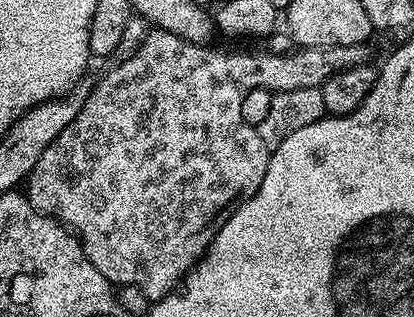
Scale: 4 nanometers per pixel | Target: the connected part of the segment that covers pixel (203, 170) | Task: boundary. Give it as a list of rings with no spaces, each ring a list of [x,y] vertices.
[[[153,28],[151,32],[145,36],[143,43],[134,50],[134,52],[127,54],[100,82],[95,86],[91,86],[88,98],[84,100],[84,105],[78,111],[78,115],[70,123],[70,127],[66,127],[60,132],[59,135],[54,139],[54,143],[50,143],[50,147],[46,147],[46,151],[42,151],[42,155],[38,159],[38,163],[34,163],[32,172],[28,174],[26,178],[26,196],[28,202],[30,202],[34,208],[37,209],[39,213],[45,213],[48,217],[55,217],[57,221],[62,225],[68,226],[69,229],[73,230],[77,237],[80,238],[80,242],[84,245],[84,254],[90,259],[90,263],[94,263],[94,267],[100,269],[102,276],[107,277],[109,281],[115,283],[117,286],[122,285],[133,285],[138,287],[145,293],[150,299],[159,299],[168,296],[169,293],[173,292],[183,282],[184,278],[187,277],[191,269],[194,269],[199,263],[201,257],[208,252],[208,245],[213,239],[213,234],[211,232],[204,233],[208,228],[211,230],[213,226],[217,224],[218,219],[225,216],[226,211],[231,210],[233,207],[240,204],[241,201],[247,201],[248,198],[254,196],[258,191],[258,187],[262,183],[264,178],[264,172],[268,166],[268,158],[270,156],[270,149],[264,145],[262,139],[257,135],[251,135],[251,137],[228,137],[228,128],[231,127],[232,121],[234,123],[240,121],[240,116],[242,115],[242,99],[246,99],[246,95],[250,91],[255,89],[271,89],[273,91],[283,90],[283,89],[296,89],[296,88],[306,88],[308,86],[321,86],[328,77],[332,76],[334,73],[340,73],[344,69],[353,69],[359,65],[369,64],[373,60],[371,44],[365,43],[363,45],[328,45],[325,49],[322,47],[310,47],[305,49],[303,47],[293,48],[291,52],[288,53],[271,53],[269,51],[262,51],[262,53],[223,53],[220,49],[212,49],[208,45],[195,45],[190,43],[186,39],[182,39],[178,35],[173,33],[167,33],[164,29]]]

